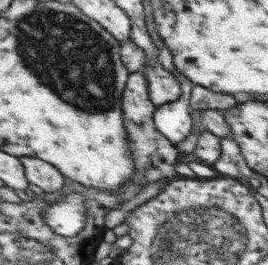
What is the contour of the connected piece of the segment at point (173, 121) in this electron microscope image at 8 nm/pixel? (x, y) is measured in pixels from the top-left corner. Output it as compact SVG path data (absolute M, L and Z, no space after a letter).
M175 70L174 73L173 76L180 83L182 90L180 98L174 102L158 106L154 110L153 119L158 132L176 145L192 131L193 119L188 108L190 108L190 95L194 82L186 76L180 76L181 73L178 70Z

